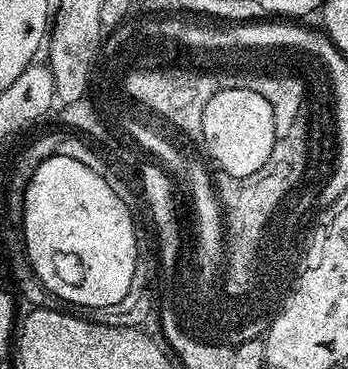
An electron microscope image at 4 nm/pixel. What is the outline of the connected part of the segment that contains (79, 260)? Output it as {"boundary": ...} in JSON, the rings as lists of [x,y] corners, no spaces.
{"boundary":[[[59,153],[50,159],[43,161],[38,168],[35,169],[34,176],[28,180],[26,184],[26,193],[23,197],[23,217],[21,229],[23,237],[26,241],[26,255],[30,258],[32,269],[36,273],[36,277],[40,280],[51,296],[63,299],[66,303],[75,303],[78,307],[86,307],[85,309],[97,309],[99,307],[117,307],[124,301],[124,297],[131,291],[134,285],[134,270],[139,267],[137,257],[137,239],[134,232],[133,218],[130,216],[129,209],[120,201],[120,197],[112,191],[105,174],[101,170],[95,169],[93,166],[84,164],[79,158],[75,158],[69,153]]]}

